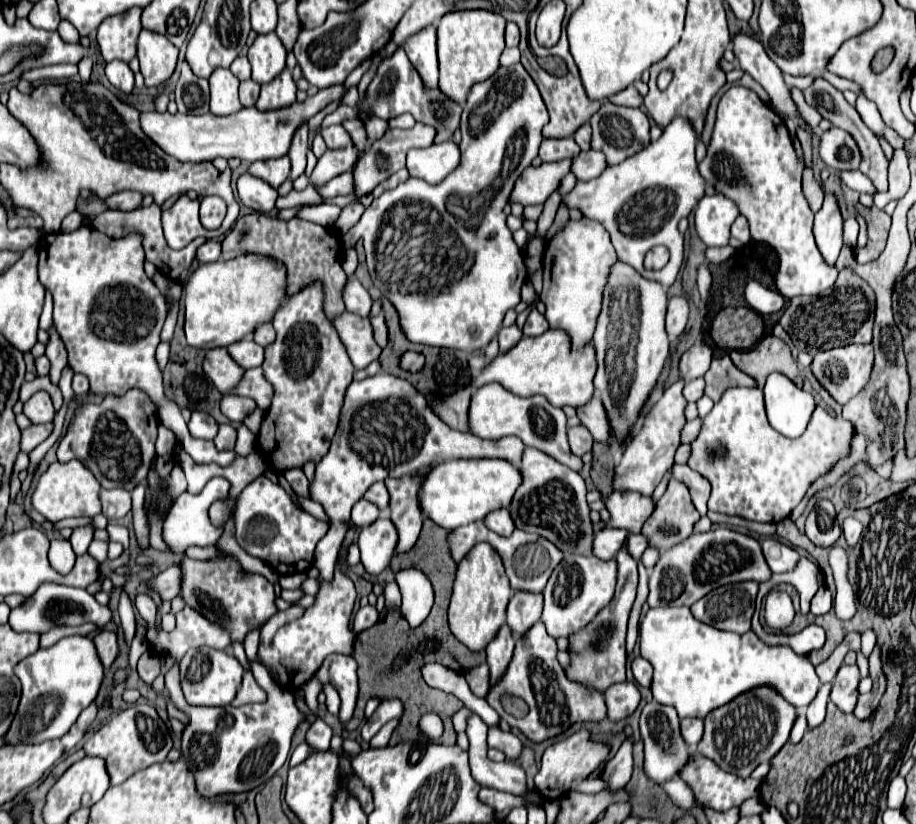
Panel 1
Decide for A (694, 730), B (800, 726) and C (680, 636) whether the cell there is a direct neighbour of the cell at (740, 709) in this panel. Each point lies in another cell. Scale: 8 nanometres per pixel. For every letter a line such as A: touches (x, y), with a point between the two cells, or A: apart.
A: touches (702, 736)
B: touches (793, 725)
C: touches (755, 687)

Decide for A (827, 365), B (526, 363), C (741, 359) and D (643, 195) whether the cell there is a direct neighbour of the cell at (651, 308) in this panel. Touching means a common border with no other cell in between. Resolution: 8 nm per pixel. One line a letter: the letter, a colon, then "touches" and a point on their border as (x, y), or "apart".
A: apart
B: touches (596, 368)
C: apart
D: touches (642, 274)

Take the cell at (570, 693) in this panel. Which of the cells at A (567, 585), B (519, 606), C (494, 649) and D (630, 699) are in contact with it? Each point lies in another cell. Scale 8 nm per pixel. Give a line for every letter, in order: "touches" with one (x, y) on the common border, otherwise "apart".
A: touches (546, 630)
B: touches (528, 628)
C: touches (508, 662)
D: touches (605, 702)

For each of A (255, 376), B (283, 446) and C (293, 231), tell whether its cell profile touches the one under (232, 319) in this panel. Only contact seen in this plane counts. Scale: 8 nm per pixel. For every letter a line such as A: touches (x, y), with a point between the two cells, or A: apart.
A: apart
B: touches (279, 309)
C: touches (266, 255)

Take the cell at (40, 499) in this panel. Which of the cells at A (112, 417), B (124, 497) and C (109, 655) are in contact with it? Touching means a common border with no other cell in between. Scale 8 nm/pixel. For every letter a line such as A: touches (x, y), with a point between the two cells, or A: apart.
A: touches (86, 467)
B: touches (100, 501)
C: apart

